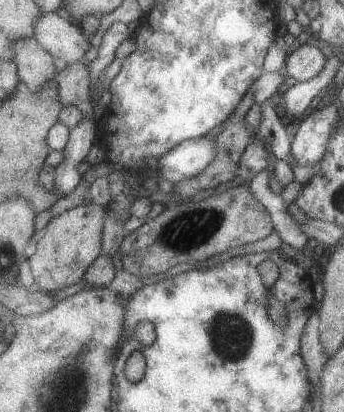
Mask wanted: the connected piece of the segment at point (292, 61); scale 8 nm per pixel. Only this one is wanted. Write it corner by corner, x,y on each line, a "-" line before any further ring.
311,43
303,44
287,57
287,75
298,82
313,79
325,69
328,57
324,48

